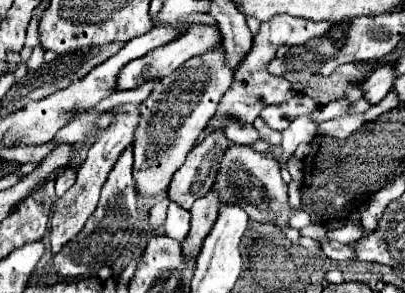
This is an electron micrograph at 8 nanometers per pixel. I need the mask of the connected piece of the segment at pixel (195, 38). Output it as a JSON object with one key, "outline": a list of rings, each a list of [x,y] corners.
{"outline":[[[191,28],[191,32],[179,36],[179,40],[173,40],[173,42],[169,42],[165,46],[159,46],[153,52],[149,52],[147,56],[141,56],[141,58],[131,60],[129,64],[125,64],[119,70],[119,74],[117,74],[115,90],[131,90],[131,88],[135,88],[137,78],[145,78],[145,80],[165,78],[165,76],[173,74],[191,56],[199,56],[199,54],[203,54],[203,50],[207,50],[207,48],[219,48],[219,46],[221,46],[221,36],[219,36],[217,28]]]}

